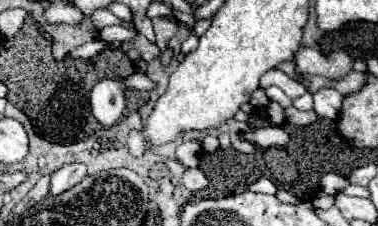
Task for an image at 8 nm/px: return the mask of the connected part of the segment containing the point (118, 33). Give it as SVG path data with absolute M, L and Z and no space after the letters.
M112 25L112 27L104 27L100 31L100 37L102 41L108 41L108 43L114 43L114 41L120 41L120 43L126 43L126 41L134 41L138 33L130 27L122 27L122 25Z

